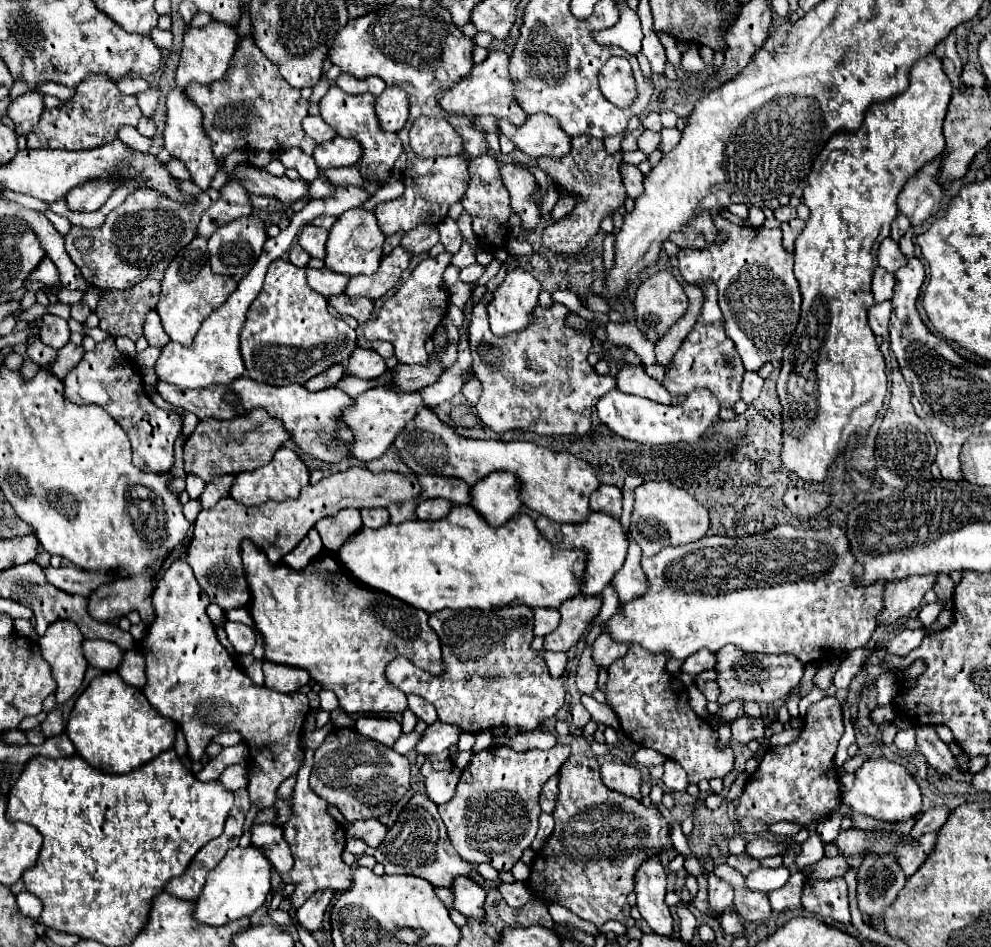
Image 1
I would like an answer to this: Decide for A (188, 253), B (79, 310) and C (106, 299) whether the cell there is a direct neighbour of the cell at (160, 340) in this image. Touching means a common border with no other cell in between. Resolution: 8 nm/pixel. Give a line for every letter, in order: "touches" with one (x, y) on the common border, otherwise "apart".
A: touches (162, 324)
B: apart
C: touches (143, 320)

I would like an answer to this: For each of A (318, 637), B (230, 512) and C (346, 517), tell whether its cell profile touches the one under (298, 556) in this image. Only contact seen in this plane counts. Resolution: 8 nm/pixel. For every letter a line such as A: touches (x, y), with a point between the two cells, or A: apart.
A: touches (304, 566)
B: touches (297, 543)
C: touches (320, 538)

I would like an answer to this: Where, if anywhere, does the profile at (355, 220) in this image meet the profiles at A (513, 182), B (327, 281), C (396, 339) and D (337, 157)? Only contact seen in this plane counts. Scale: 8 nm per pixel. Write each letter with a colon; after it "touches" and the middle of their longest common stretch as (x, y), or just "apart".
A: apart
B: touches (335, 271)
C: apart
D: apart

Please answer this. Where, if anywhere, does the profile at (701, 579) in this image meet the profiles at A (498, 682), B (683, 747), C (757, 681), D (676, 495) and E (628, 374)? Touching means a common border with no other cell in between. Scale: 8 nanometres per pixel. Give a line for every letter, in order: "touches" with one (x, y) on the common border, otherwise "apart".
A: apart
B: touches (650, 651)
C: touches (760, 652)
D: touches (683, 544)
E: apart

